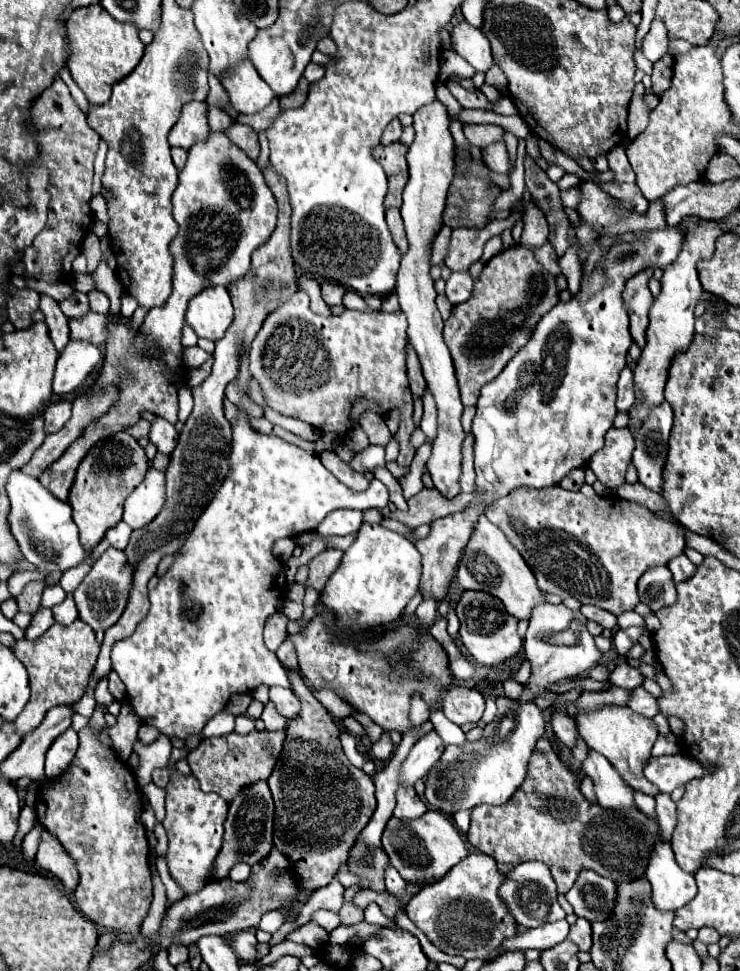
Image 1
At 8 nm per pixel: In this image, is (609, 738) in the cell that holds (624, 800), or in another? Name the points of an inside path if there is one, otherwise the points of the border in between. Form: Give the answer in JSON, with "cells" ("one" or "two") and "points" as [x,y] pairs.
{"cells":"two","points":[[590,749],[597,750],[600,754],[603,754],[610,761],[610,764],[618,770],[624,782],[631,786],[635,792]]}

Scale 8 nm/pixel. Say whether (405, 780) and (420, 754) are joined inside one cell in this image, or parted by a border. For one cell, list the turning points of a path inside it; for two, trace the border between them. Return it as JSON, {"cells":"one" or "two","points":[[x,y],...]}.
{"cells":"one","points":[[415,767]]}

